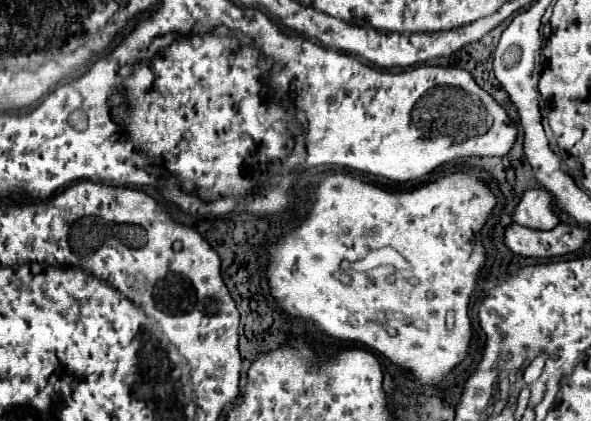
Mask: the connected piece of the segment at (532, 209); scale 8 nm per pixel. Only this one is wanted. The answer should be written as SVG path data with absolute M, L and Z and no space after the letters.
M526 190L514 210L514 222L534 230L550 230L560 220L552 208L552 196L546 190Z

